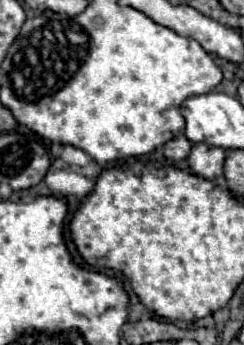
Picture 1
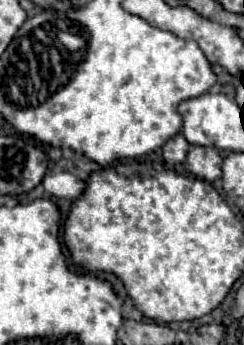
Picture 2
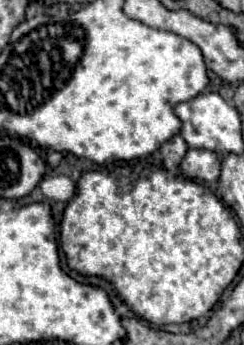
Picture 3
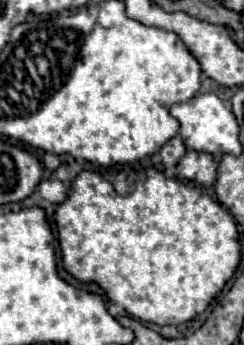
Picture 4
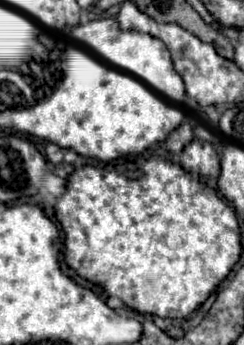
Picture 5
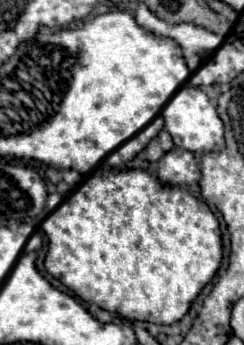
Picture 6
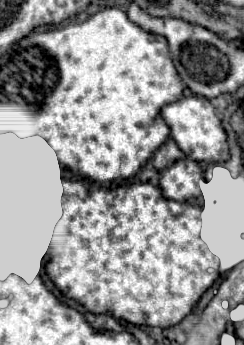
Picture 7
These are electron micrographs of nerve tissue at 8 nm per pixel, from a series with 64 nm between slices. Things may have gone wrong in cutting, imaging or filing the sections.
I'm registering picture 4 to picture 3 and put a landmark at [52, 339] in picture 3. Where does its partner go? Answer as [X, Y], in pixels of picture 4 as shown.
[52, 339]

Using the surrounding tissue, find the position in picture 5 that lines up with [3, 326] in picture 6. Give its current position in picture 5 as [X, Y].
[22, 329]

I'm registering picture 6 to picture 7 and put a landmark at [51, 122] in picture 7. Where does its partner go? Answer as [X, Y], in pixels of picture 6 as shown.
[62, 131]

